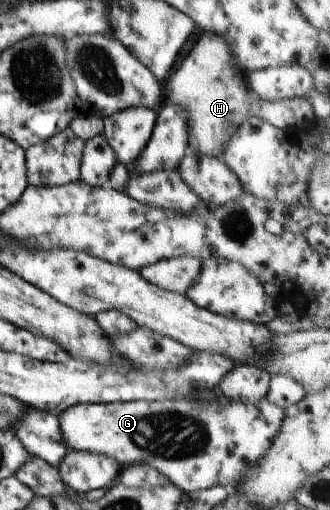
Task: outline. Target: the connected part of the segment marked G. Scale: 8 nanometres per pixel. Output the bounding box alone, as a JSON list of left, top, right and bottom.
[59,393,284,494]

